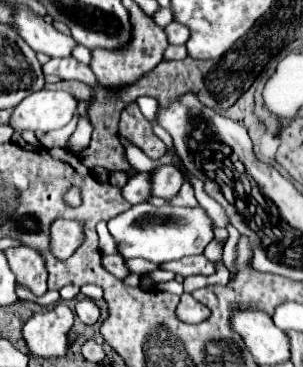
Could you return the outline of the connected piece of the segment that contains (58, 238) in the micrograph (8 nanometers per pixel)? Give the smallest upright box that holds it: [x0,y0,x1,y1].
[50,219,84,259]

